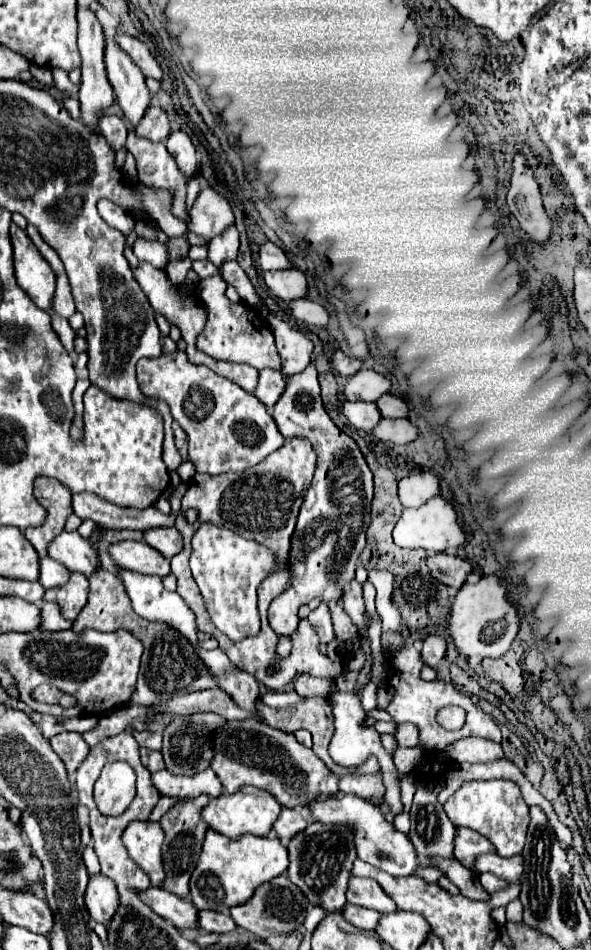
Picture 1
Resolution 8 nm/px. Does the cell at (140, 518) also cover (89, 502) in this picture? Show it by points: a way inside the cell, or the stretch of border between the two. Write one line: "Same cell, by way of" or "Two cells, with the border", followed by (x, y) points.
Same cell, by way of (133, 513)

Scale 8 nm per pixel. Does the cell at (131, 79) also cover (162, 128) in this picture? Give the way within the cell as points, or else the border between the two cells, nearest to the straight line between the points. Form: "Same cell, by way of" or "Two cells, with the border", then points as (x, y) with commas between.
Two cells, with the border (135, 128), (140, 122), (142, 122), (143, 117), (145, 116), (145, 113), (147, 112), (147, 109), (150, 106)

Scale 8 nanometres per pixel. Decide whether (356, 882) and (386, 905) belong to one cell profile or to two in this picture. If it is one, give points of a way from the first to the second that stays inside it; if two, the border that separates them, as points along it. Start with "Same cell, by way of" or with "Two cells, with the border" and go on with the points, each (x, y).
Same cell, by way of (373, 901)

